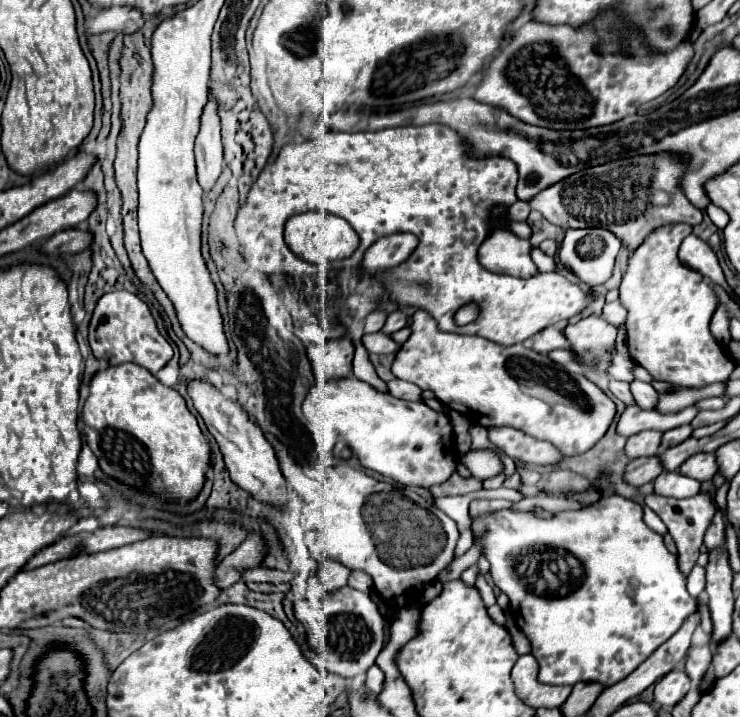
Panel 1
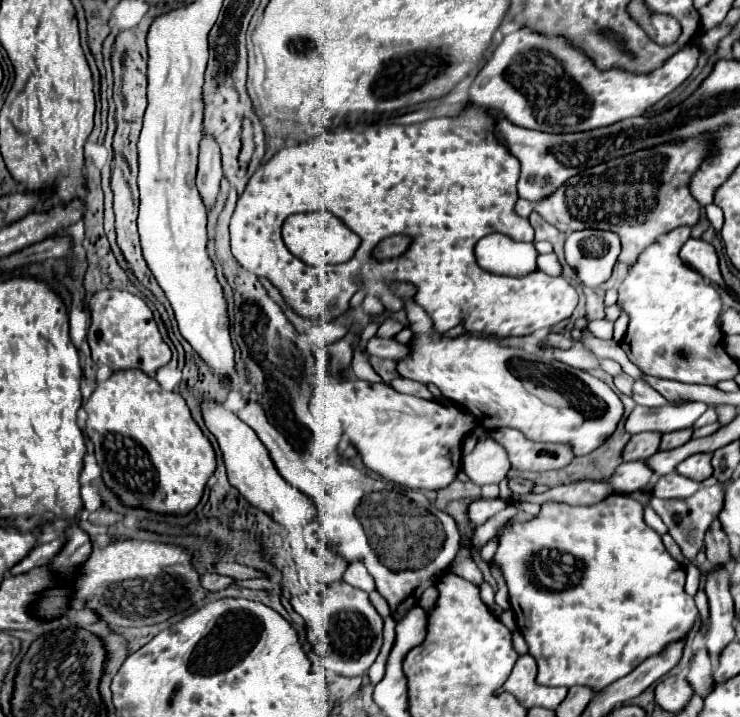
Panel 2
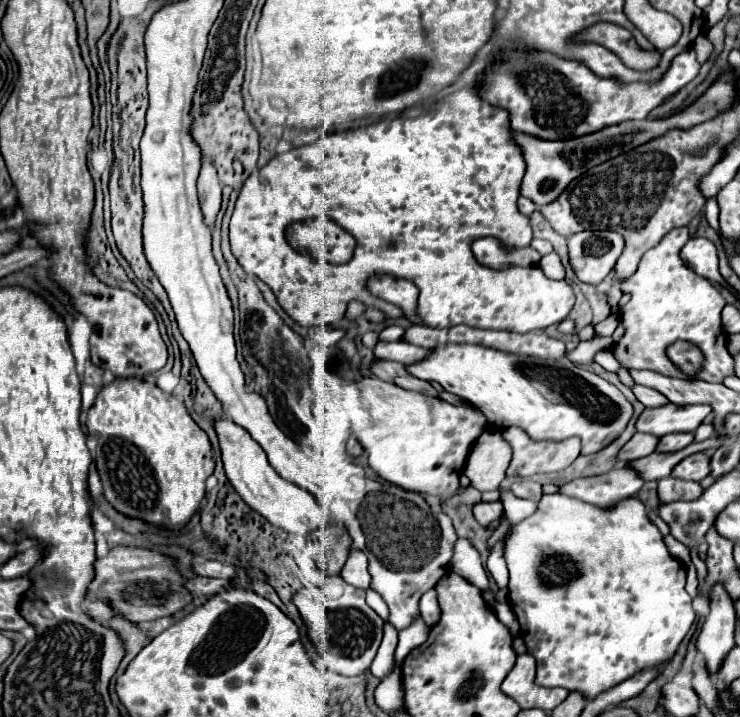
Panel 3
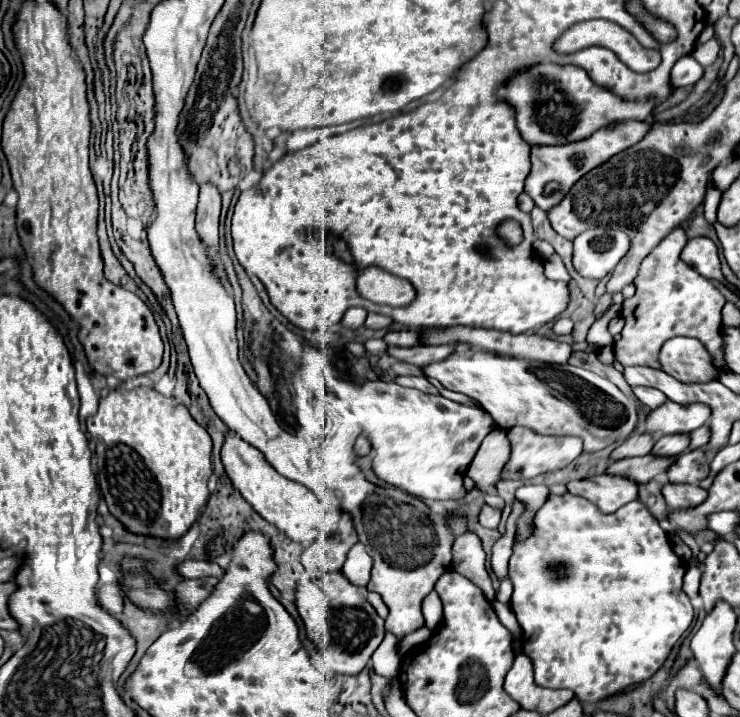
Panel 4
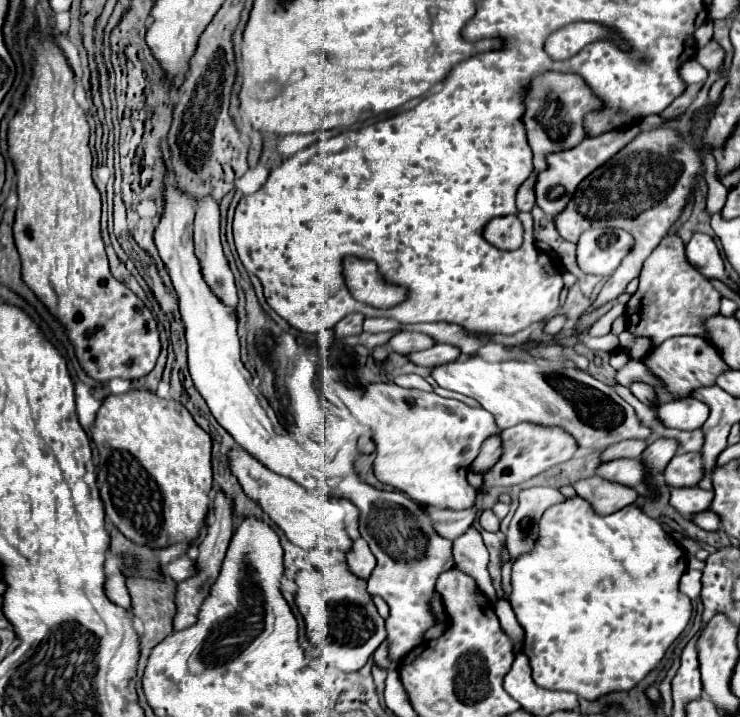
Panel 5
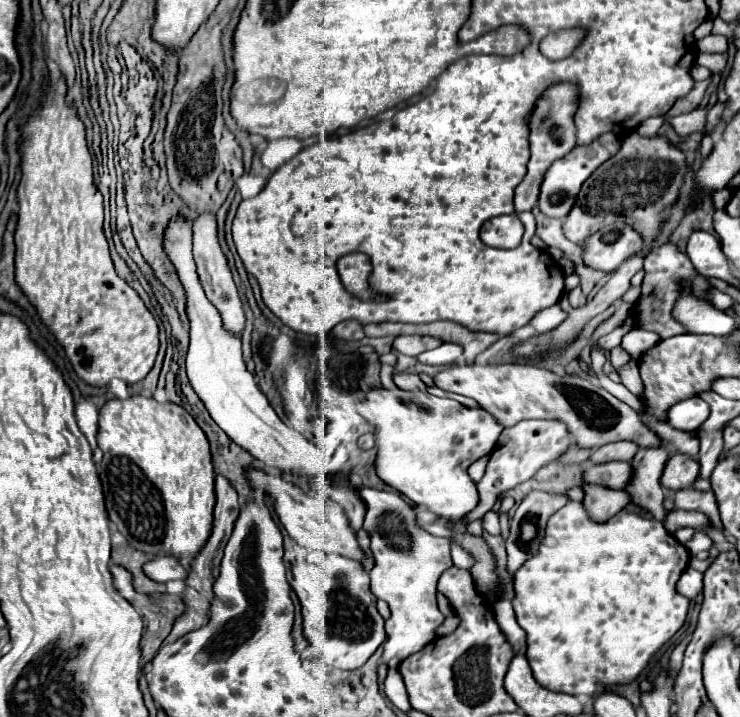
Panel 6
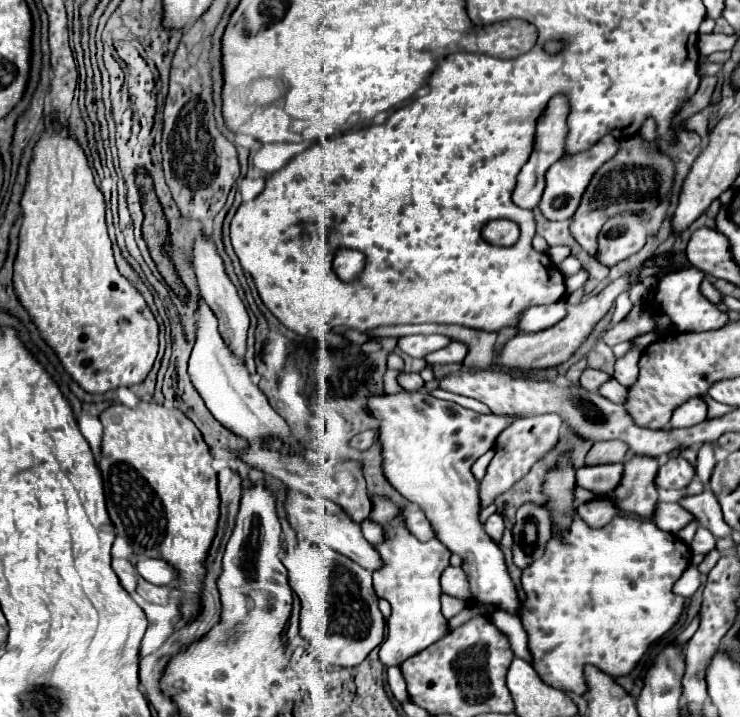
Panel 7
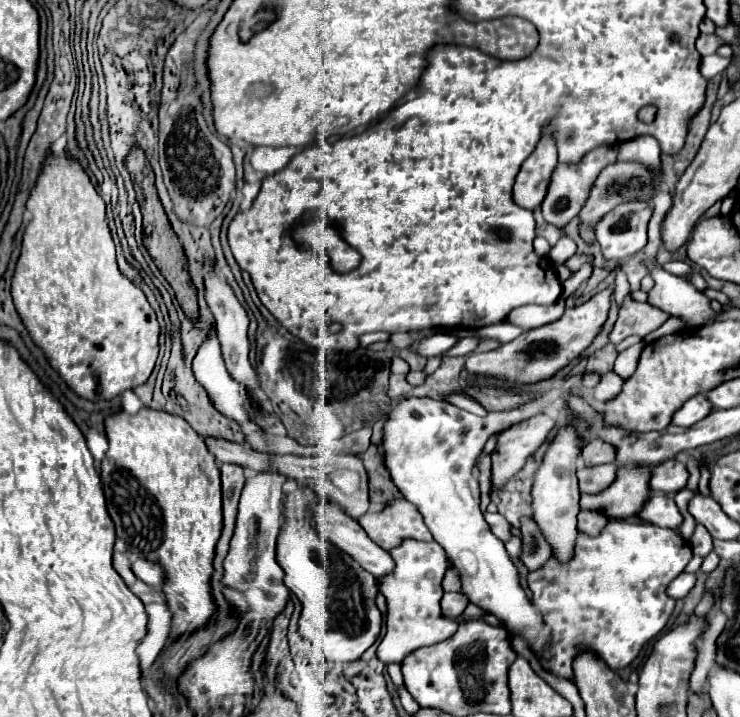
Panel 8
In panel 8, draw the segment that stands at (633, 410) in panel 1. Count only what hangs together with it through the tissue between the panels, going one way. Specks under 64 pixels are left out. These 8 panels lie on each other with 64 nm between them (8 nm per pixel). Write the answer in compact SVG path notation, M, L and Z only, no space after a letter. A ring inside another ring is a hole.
M696 394L688 402L684 402L684 406L674 414L672 424L676 424L676 426L692 426L692 424L700 422L704 416L708 416L710 410L712 410L712 406L710 406L708 398L702 396L702 394Z

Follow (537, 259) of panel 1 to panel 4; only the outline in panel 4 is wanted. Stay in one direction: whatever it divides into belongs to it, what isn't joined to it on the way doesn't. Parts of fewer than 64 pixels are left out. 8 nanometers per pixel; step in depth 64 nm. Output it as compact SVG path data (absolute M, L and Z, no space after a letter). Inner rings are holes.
M552 254L552 256L548 256L544 260L544 274L550 280L564 280L564 282L570 280L570 274L566 272L564 262L562 262L562 258L558 254Z

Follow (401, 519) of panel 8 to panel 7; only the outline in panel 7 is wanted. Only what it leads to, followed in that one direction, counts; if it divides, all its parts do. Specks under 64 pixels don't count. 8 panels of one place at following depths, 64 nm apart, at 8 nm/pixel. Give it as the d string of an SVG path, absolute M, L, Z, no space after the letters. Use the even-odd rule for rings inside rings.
M414 504L406 506L404 508L404 518L406 518L406 524L412 530L412 534L418 536L418 540L430 540L430 538L436 536L434 530L432 530L432 524L428 522L426 514L418 506L414 506ZM368 518L362 522L362 536L370 544L378 544L382 540L382 528L378 524L372 524Z

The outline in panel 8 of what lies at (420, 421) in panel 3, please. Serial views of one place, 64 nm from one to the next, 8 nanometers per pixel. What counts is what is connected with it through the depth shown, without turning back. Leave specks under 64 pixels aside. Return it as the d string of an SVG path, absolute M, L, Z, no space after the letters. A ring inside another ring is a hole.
M410 396L388 406L382 446L384 462L394 486L420 510L434 540L448 552L448 558L460 570L462 594L488 614L504 620L514 634L524 636L538 660L548 660L550 652L544 650L544 644L548 644L544 620L520 588L518 570L512 564L504 542L490 534L480 510L478 478L474 476L476 458L484 450L488 438L538 412L538 400L524 408L476 416L446 400Z

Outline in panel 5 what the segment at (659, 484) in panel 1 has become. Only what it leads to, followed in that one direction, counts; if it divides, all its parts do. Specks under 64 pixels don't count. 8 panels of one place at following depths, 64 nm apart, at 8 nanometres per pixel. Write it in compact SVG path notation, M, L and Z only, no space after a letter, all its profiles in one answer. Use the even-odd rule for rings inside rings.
M692 486L692 488L670 488L670 504L682 516L708 510L710 502L712 502L712 492L706 492L706 490L698 488L698 486Z

